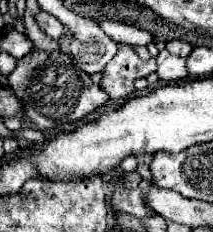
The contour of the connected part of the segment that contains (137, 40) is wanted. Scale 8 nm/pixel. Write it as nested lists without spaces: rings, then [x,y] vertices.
[[[103,20],[99,22],[99,26],[103,28],[103,32],[107,32],[109,36],[113,36],[113,40],[131,46],[147,46],[149,42],[153,42],[153,36],[149,32],[143,32],[139,28],[121,24],[121,22],[111,22],[111,20]]]

